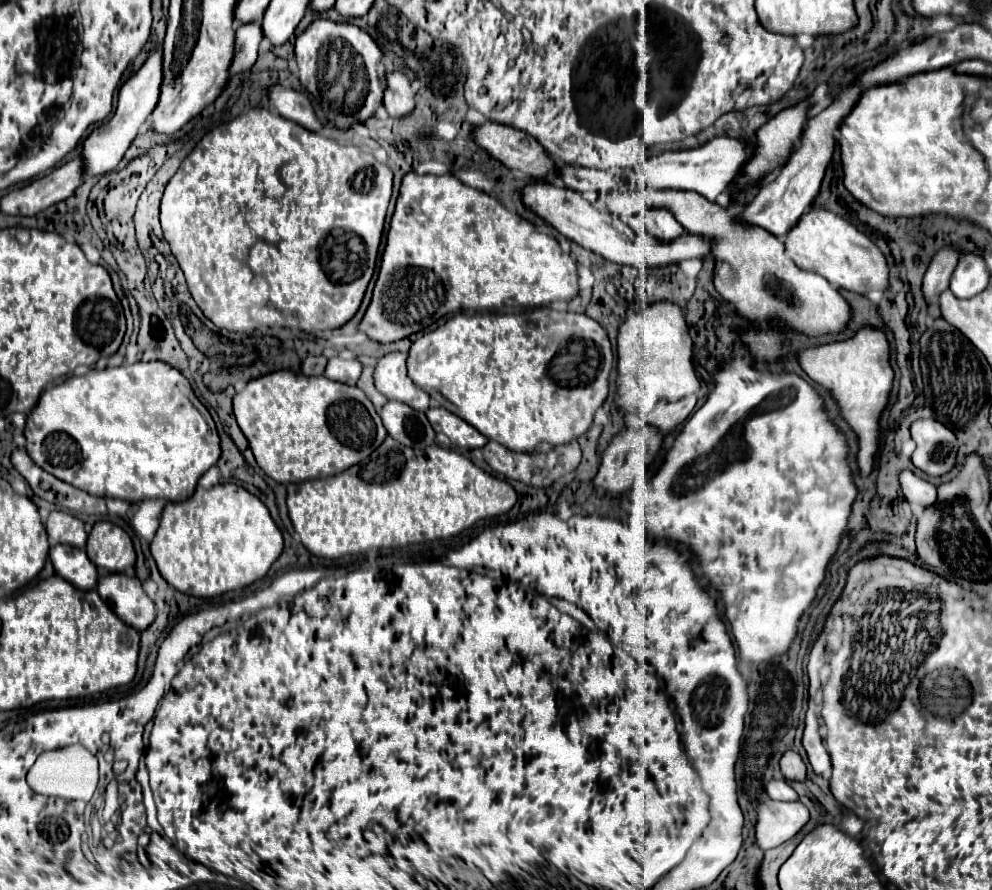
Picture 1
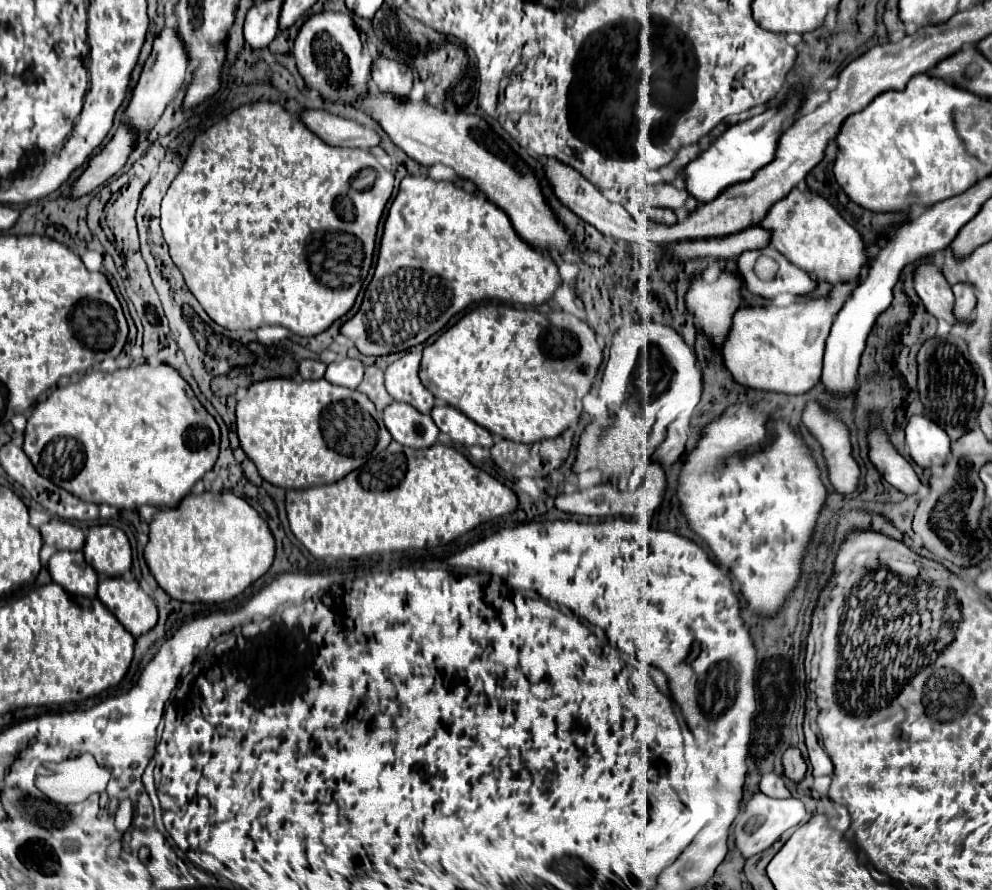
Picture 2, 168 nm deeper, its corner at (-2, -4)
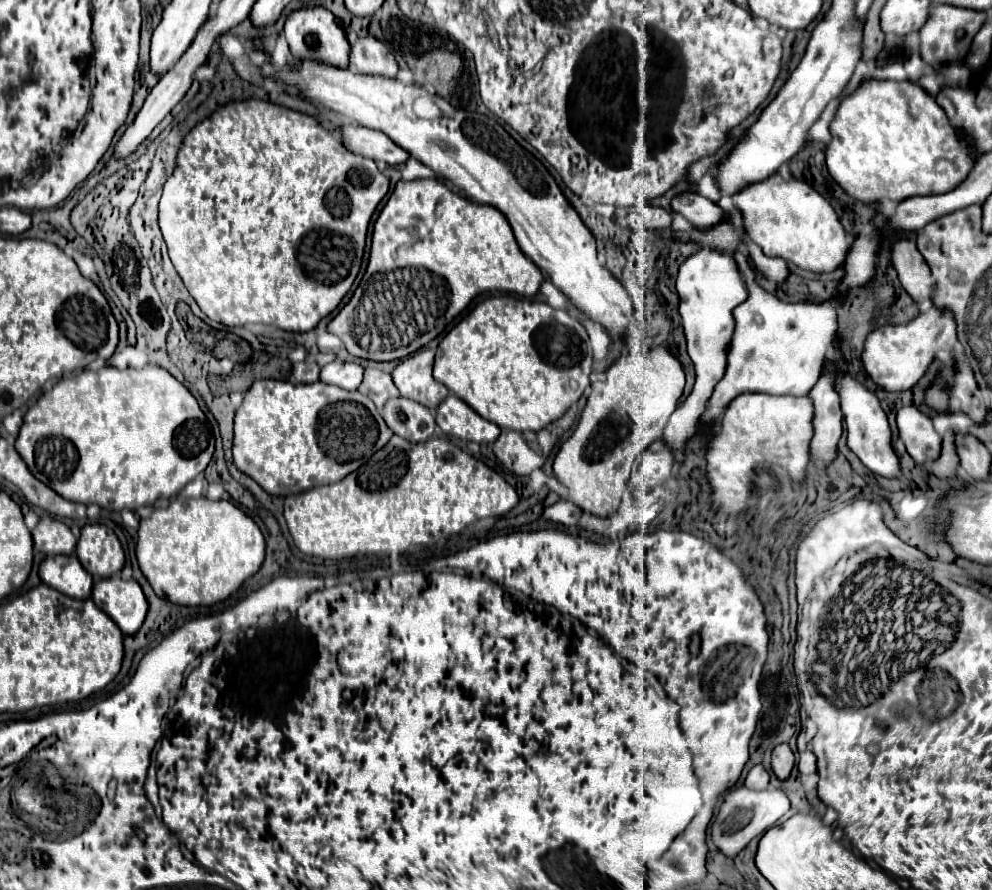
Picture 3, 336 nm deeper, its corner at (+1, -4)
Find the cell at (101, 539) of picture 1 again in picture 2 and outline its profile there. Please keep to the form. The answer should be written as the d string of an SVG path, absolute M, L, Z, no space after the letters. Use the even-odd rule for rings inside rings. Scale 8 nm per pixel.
M110 524L92 526L82 552L98 574L122 576L132 566L132 548L126 534Z

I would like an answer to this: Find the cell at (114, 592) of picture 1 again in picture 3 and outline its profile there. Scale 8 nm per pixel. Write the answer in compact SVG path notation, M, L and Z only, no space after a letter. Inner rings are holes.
M121 576L95 582L91 600L123 634L135 634L147 614L147 600L141 586L135 580L123 580Z

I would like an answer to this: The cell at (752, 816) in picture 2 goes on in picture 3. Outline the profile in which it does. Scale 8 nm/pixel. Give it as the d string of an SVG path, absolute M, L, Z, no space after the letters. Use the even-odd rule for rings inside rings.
M733 786L725 794L723 802L719 804L717 812L713 814L713 822L709 826L709 836L713 844L729 858L737 856L751 838L761 836L767 828L771 828L779 818L783 818L789 812L789 798L777 790L777 788L767 788L767 790L749 790L745 786Z

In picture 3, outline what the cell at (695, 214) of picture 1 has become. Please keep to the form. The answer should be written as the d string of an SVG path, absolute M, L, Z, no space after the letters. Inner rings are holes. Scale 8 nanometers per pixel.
M749 244L749 258L755 262L757 270L763 272L773 282L783 282L789 276L789 270L787 270L787 264L783 258L769 258L755 244Z

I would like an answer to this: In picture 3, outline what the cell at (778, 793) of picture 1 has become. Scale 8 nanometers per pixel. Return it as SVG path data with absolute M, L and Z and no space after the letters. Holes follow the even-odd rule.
M761 764L753 766L747 772L747 776L745 776L745 786L751 788L751 790L765 790L769 786L769 774L767 774L767 770Z

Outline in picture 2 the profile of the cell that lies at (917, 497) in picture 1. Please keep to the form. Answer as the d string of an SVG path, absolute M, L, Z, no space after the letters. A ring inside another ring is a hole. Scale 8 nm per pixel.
M874 428L868 440L870 440L870 460L880 470L884 480L906 496L916 494L922 482L918 480L914 468L892 448L886 434L880 428Z

